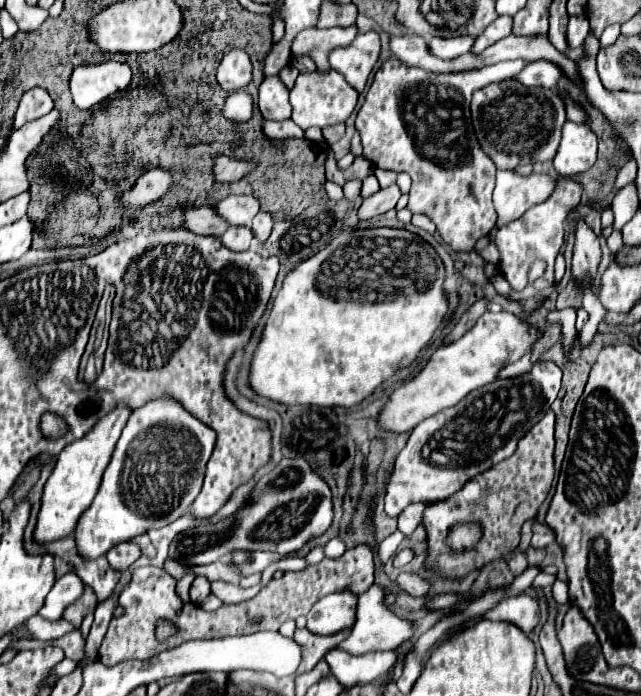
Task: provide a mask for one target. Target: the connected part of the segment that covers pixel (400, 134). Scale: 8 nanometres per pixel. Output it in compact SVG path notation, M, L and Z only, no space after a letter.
M390 57L376 71L370 91L366 93L366 99L358 111L356 129L360 131L366 159L370 159L374 165L382 169L390 169L396 173L398 171L410 173L412 189L410 189L408 209L413 214L420 213L434 221L436 231L433 235L440 237L440 241L446 245L448 251L449 249L474 251L476 241L486 237L496 227L496 211L492 205L496 165L488 155L484 155L474 135L472 119L470 119L472 93L490 83L516 77L524 69L524 65L526 65L524 61L500 61L496 65L488 65L482 69L436 75L416 67L408 67L400 63L396 57Z

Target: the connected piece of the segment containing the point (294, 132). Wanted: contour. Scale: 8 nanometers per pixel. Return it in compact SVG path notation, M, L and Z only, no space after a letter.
M264 119L262 121L262 131L270 137L270 139L290 139L290 137L304 137L304 131L300 127L296 127L296 123L292 119L286 121L270 121Z

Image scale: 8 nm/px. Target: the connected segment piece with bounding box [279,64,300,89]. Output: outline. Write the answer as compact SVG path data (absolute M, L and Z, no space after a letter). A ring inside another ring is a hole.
M290 64L280 71L279 77L284 81L284 83L286 83L286 87L290 87L290 89L292 89L299 73L299 70ZM284 77L286 77L286 79L284 79Z

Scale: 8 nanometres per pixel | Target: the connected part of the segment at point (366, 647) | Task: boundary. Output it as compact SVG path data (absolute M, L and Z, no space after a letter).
M372 585L366 593L362 593L358 597L358 619L356 619L356 627L352 629L350 637L346 641L342 641L336 649L342 649L350 655L364 655L370 651L388 651L388 649L396 649L402 641L412 637L412 623L408 619L400 619L398 615L394 615L382 601L382 589Z

